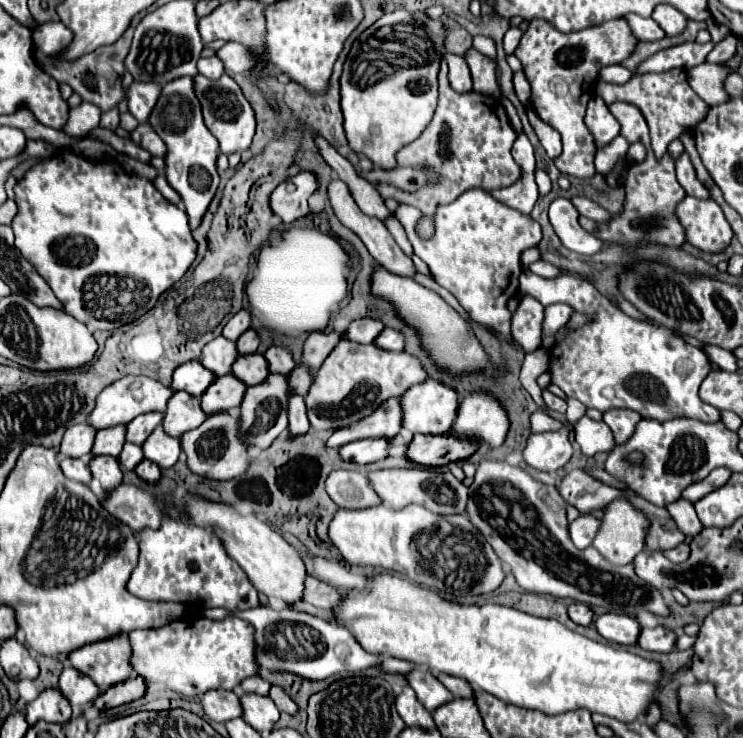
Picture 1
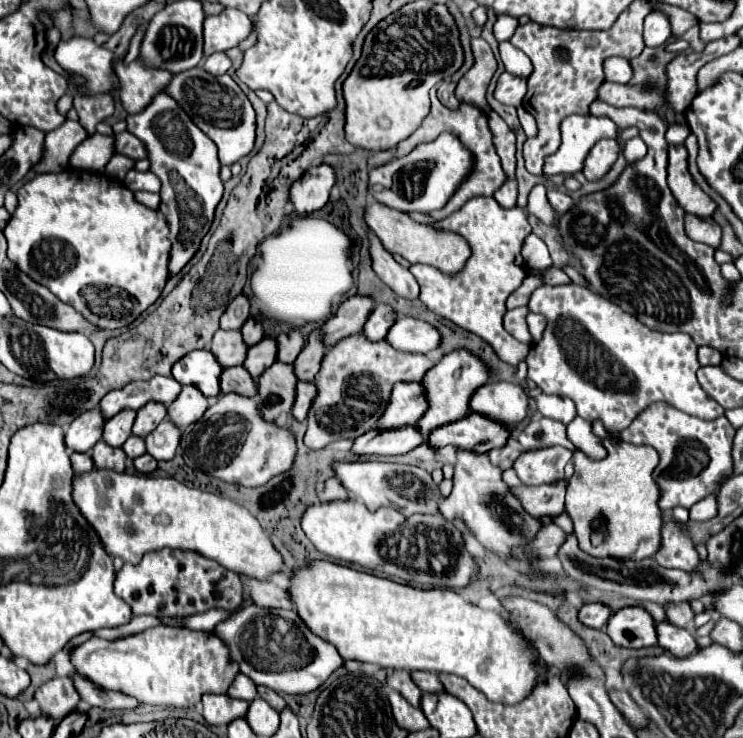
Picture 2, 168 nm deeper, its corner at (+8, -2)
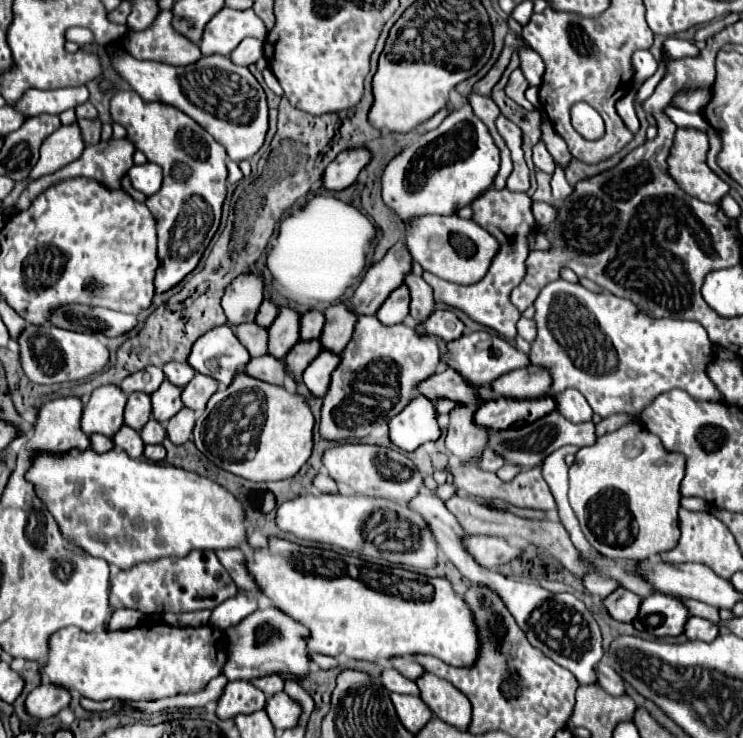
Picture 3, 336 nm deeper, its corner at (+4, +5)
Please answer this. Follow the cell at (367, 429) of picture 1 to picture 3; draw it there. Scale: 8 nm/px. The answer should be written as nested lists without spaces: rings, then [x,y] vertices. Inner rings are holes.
[[[447,368],[441,374],[429,376],[425,382],[419,384],[419,392],[425,394],[429,400],[437,398],[451,398],[459,404],[477,406],[481,404],[479,388],[473,388],[471,384],[465,384],[465,378],[459,372],[453,372],[453,368]]]

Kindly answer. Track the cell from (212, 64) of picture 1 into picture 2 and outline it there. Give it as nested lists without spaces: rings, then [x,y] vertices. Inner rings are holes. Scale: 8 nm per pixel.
[[[217,53],[217,55],[209,55],[209,57],[205,57],[205,61],[201,63],[201,69],[205,69],[205,71],[209,71],[211,75],[223,75],[223,73],[227,73],[229,69],[231,69],[231,61],[227,59],[227,55],[225,53]]]

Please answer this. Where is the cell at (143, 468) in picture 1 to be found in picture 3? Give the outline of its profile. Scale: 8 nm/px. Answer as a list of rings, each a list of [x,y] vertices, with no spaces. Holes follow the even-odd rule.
[[[147,444],[145,446],[145,458],[153,460],[153,462],[165,460],[165,446],[163,444]]]

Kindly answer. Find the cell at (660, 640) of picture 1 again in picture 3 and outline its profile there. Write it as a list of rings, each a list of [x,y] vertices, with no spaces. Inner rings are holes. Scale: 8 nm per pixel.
[[[689,618],[687,626],[685,626],[685,636],[689,640],[703,640],[703,642],[713,642],[719,634],[719,626],[705,620],[705,618]]]

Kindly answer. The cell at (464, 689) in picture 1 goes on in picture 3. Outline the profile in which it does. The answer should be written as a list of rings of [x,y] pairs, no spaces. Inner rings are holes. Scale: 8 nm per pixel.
[[[395,656],[393,660],[389,660],[393,668],[397,668],[405,678],[409,680],[417,680],[425,670],[411,658],[411,656]]]

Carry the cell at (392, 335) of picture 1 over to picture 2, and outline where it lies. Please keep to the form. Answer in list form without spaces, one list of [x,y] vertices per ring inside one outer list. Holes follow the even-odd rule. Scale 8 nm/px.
[[[401,317],[389,329],[385,341],[389,341],[391,347],[397,347],[397,351],[427,353],[425,349],[431,349],[431,351],[437,349],[441,335],[433,325],[425,321],[419,321],[413,317]]]

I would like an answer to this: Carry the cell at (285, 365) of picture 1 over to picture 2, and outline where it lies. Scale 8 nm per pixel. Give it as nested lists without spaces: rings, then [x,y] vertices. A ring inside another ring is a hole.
[[[297,329],[277,337],[277,361],[293,363],[301,349],[303,349],[303,335]]]

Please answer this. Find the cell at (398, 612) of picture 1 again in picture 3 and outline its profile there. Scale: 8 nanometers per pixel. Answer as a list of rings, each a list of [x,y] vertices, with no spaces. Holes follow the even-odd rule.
[[[275,536],[267,540],[265,548],[253,550],[253,558],[245,562],[245,568],[257,582],[259,592],[265,594],[275,608],[311,632],[307,640],[309,652],[327,656],[345,654],[355,660],[431,654],[453,666],[471,666],[477,658],[479,640],[473,614],[445,578],[429,578],[403,568],[379,566],[333,550],[297,546]]]

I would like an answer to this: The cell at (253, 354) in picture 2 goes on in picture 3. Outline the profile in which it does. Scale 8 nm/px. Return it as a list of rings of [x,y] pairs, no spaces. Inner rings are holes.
[[[283,306],[279,310],[279,316],[269,328],[269,354],[273,354],[275,358],[287,356],[287,352],[299,340],[299,318],[301,314],[293,308]]]

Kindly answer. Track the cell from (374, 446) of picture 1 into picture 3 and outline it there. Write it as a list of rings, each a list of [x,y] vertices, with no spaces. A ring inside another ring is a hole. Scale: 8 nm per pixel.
[[[417,396],[415,400],[411,400],[411,404],[401,414],[389,420],[389,426],[391,442],[405,452],[413,452],[423,442],[437,440],[441,436],[435,406],[425,396]]]

